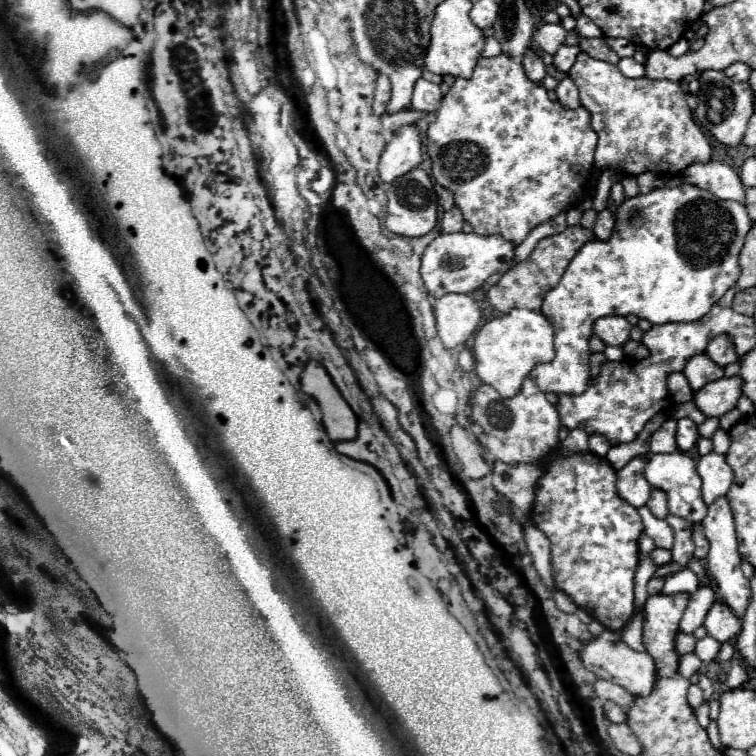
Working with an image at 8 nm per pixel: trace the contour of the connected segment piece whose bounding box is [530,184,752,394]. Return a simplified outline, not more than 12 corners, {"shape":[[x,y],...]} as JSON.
{"shape":[[692,184],[626,198],[542,314],[530,380],[588,388],[602,316],[696,322],[740,276],[744,204]]}

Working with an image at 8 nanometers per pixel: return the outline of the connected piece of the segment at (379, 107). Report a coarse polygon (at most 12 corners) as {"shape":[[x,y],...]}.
{"shape":[[384,74],[376,80],[374,114],[386,114],[390,82]]}

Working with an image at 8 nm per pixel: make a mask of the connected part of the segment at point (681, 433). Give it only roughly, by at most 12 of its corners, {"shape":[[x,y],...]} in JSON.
{"shape":[[678,420],[678,448],[682,452],[696,446],[698,424]]}

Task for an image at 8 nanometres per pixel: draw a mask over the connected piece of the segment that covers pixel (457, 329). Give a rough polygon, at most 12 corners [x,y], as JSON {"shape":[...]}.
{"shape":[[470,294],[434,302],[438,336],[462,346],[482,312]]}

